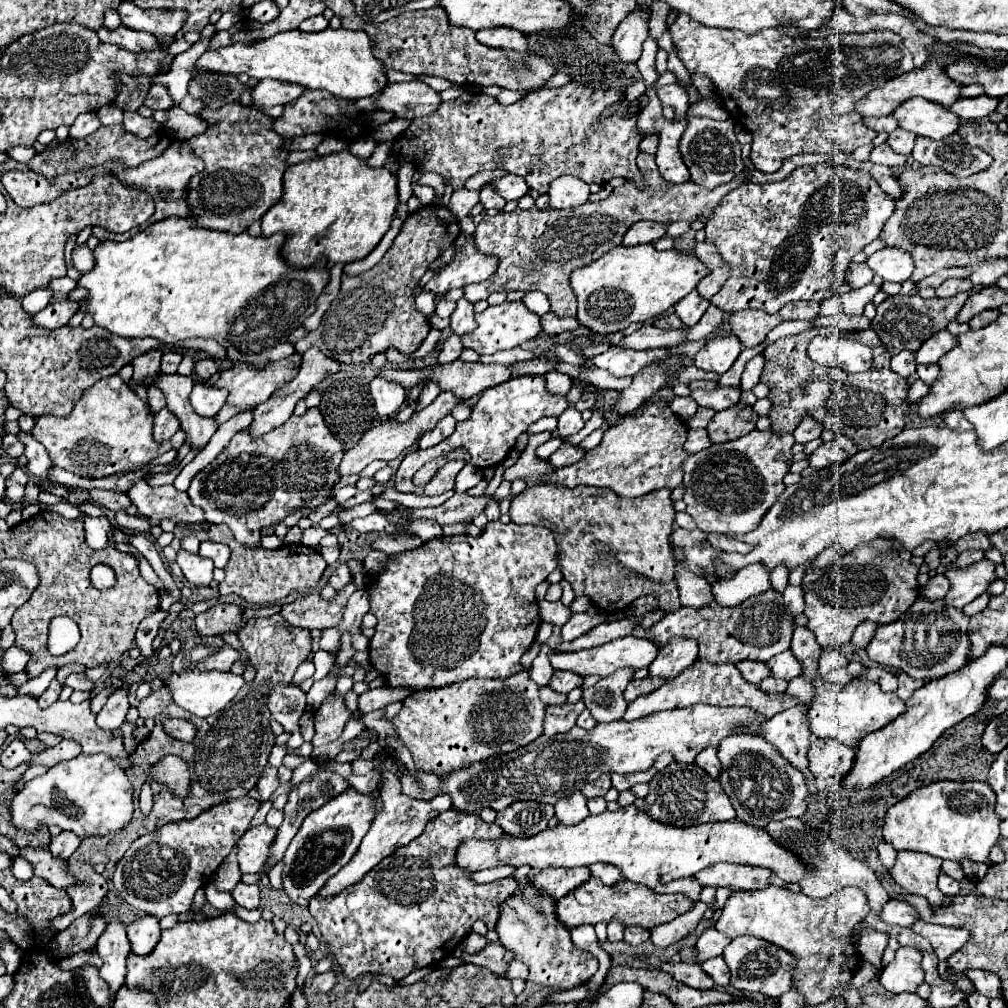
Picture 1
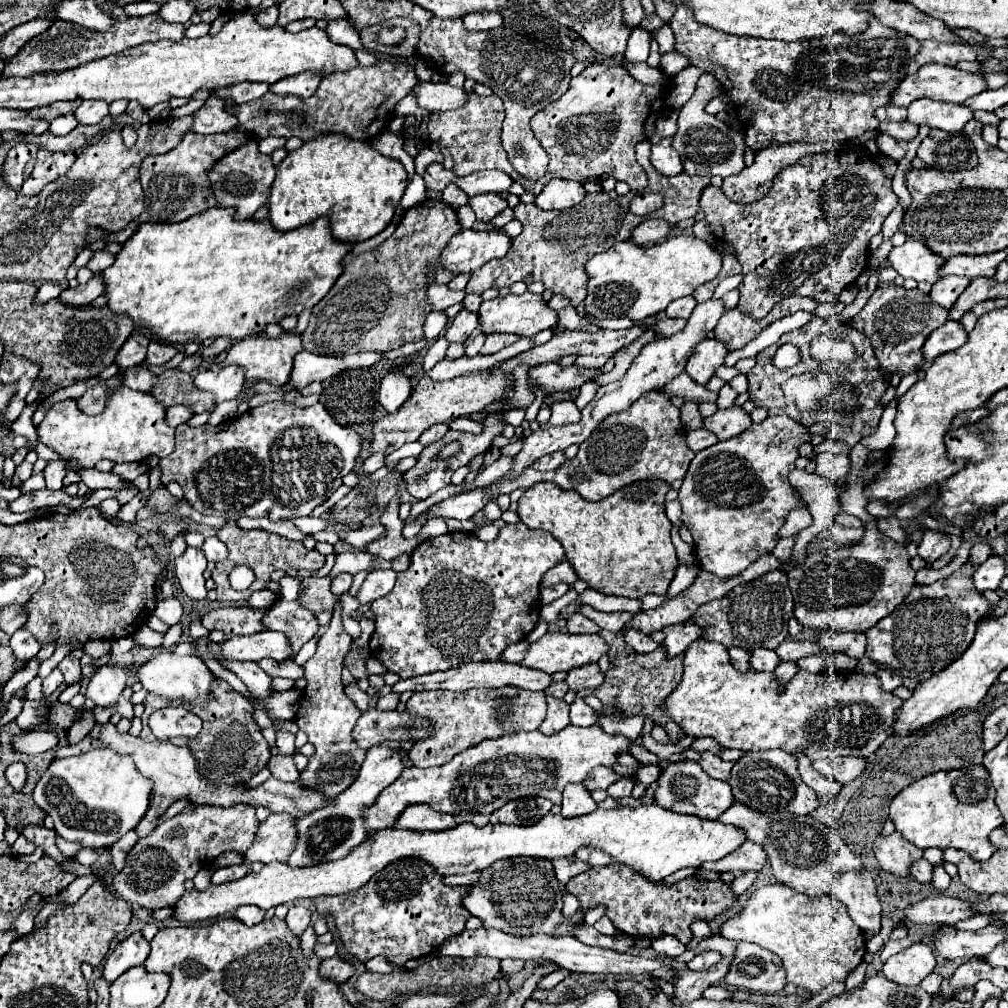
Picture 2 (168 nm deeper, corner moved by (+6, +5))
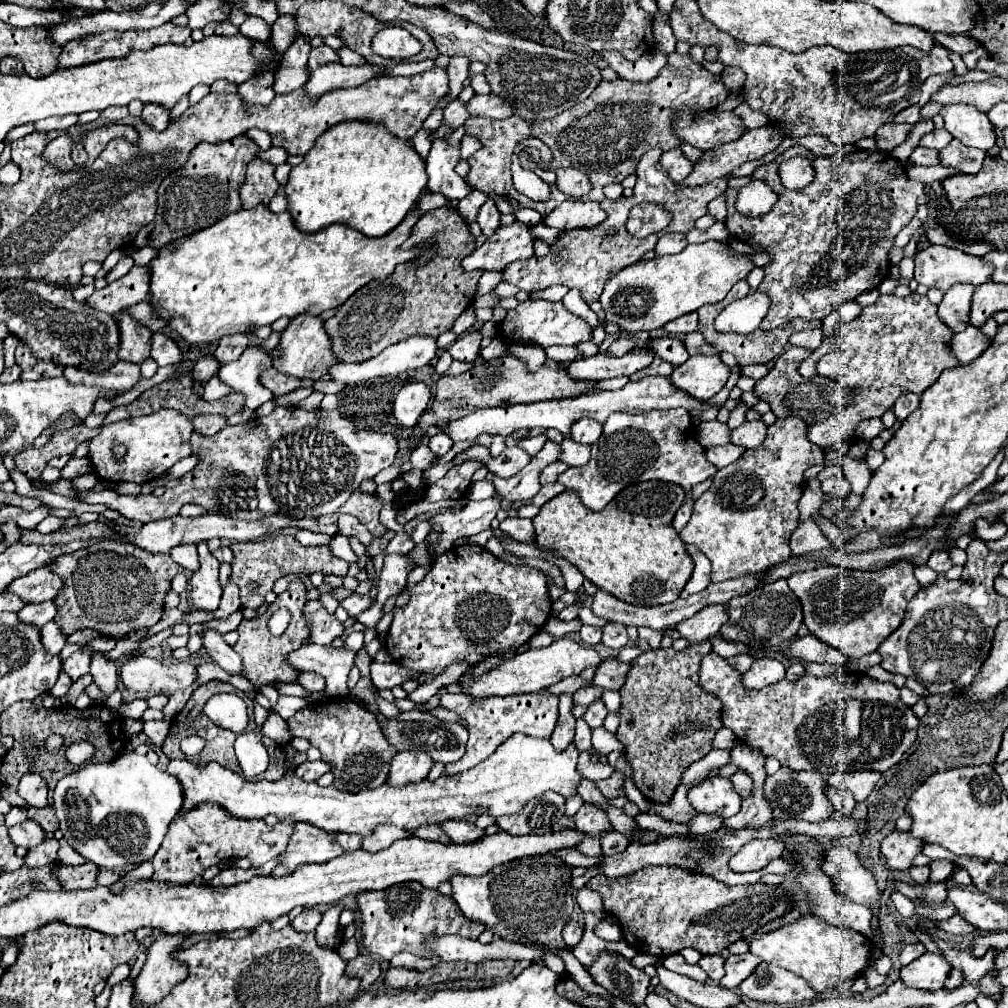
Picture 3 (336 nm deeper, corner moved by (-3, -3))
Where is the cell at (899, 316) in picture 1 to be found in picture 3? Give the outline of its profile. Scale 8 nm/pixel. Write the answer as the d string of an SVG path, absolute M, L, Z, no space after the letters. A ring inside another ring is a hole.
M910 293L908 297L880 295L874 305L864 307L862 313L844 327L844 347L840 345L838 356L827 354L820 359L818 375L826 379L834 379L838 387L846 393L848 405L840 413L824 419L822 423L808 425L808 439L822 449L828 449L838 441L852 441L860 421L882 417L884 411L890 409L902 393L908 393L908 391L924 393L940 377L944 369L952 369L958 365L958 359L950 351L952 337L954 333L940 321L936 313L936 305L924 299L924 295L918 295L918 293Z

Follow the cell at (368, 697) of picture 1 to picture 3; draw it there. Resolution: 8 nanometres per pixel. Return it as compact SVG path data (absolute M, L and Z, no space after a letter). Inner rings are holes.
M568 677L556 685L552 685L552 689L548 689L548 693L552 695L562 695L562 693L576 693L582 687L590 687L592 681L584 681L582 677Z

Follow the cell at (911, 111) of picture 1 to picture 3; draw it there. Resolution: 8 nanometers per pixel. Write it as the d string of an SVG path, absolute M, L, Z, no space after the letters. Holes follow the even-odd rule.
M944 105L940 115L944 117L946 129L964 145L984 151L996 145L996 133L988 115L972 105Z

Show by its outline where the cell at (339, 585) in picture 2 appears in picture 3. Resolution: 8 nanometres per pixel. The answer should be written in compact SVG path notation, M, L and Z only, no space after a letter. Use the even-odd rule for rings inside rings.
M352 593L348 599L340 601L340 605L348 611L350 617L358 617L362 611L366 611L366 609L372 605L372 597L370 597L370 595L358 595L358 593Z

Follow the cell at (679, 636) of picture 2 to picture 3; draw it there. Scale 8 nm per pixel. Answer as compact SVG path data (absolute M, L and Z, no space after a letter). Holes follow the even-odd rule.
M708 605L700 609L700 613L696 613L694 617L682 621L676 629L690 643L700 643L718 635L720 627L726 621L728 621L728 605Z

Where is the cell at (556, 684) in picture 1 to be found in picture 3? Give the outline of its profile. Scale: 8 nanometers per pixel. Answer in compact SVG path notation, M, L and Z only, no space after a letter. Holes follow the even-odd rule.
M610 657L610 659L600 663L600 667L594 675L594 685L602 687L602 689L620 691L624 681L626 681L626 675L628 675L630 667L632 667L632 661L630 663L620 663L616 657Z

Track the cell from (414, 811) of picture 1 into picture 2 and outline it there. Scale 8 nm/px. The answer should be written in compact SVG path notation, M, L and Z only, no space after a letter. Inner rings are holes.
M407 805L403 813L395 819L391 829L411 829L411 831L443 831L455 827L453 815L439 813L429 805Z

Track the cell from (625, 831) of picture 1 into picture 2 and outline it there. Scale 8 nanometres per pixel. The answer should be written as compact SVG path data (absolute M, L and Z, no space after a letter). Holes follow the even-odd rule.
M641 805L637 809L631 807L613 807L613 809L595 809L589 815L581 815L581 817L573 817L573 819L565 819L563 815L545 815L541 821L537 821L531 827L517 827L517 825L485 825L485 827L475 827L473 823L461 823L453 829L445 829L439 833L415 833L415 831L407 831L407 829L385 829L379 831L371 841L363 841L361 845L357 845L347 857L339 859L339 861L329 861L327 865L319 865L319 867L307 867L307 869L291 869L285 863L269 863L265 865L259 873L249 873L243 879L235 881L235 883L227 883L227 885L211 885L205 891L187 891L185 897L181 897L175 903L175 917L185 921L185 923L197 923L197 921L205 921L205 919L213 919L217 915L229 913L241 905L257 905L261 909L269 909L269 907L277 907L283 903L291 903L295 899L305 899L305 897L319 897L319 895L311 895L311 893L327 893L327 895L345 895L349 891L355 891L359 887L363 887L373 875L375 871L383 869L385 865L389 865L395 859L403 859L403 857L419 857L423 861L427 861L429 865L433 865L437 869L437 873L441 875L463 875L463 873L473 873L473 871L483 871L489 865L493 865L499 859L513 859L513 857L533 857L533 859L565 859L565 857L573 857L577 849L581 847L595 847L601 849L603 853L611 855L617 863L623 863L627 867L631 867L635 873L647 877L649 881L663 881L665 877L669 877L671 873L675 873L677 869L683 867L695 867L699 869L701 863L705 861L717 861L723 859L725 855L733 853L735 849L739 849L743 843L747 841L747 835L743 833L743 829L735 827L735 825L725 825L721 821L709 821L709 819L697 819L693 815L677 815L671 811L665 811L659 805Z

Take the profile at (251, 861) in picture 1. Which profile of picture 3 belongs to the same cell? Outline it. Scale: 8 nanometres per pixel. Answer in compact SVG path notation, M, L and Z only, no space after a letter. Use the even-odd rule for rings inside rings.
M296 823L288 849L280 855L280 859L290 871L294 871L306 863L326 863L340 853L344 853L344 849L334 841L332 833L326 833L310 823Z

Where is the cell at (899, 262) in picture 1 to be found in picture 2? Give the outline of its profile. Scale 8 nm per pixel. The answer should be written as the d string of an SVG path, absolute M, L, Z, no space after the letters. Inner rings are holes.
M905 241L901 247L893 247L887 261L901 277L913 277L915 281L935 283L939 279L939 265L943 257L935 257L921 241Z

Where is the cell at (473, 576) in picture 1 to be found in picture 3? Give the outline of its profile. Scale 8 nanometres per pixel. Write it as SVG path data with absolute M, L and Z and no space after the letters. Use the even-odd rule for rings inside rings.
M468 543L452 547L444 553L444 557L438 557L430 573L410 589L410 601L394 611L394 621L386 635L386 651L396 663L410 669L420 669L424 677L416 681L428 683L452 661L482 661L504 649L518 649L544 627L550 611L552 601L548 597L548 583L540 569L510 565L494 557L486 547Z

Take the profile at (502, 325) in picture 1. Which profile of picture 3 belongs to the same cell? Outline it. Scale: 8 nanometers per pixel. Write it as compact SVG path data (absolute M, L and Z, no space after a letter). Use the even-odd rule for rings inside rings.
M530 299L520 303L514 311L508 313L508 317L500 323L500 333L510 343L536 343L540 347L550 345L578 345L582 341L592 339L592 327L564 309L562 303L550 303L544 299Z

